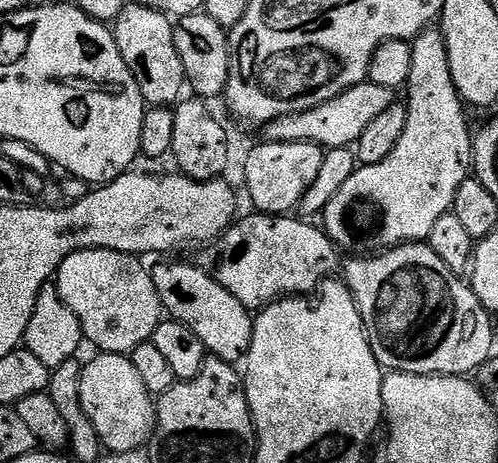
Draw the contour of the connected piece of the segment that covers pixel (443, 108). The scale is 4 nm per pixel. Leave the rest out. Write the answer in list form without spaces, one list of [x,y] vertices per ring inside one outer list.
[[[441,28],[425,29],[419,37],[414,38],[412,75],[408,75],[408,83],[404,86],[405,93],[404,135],[400,135],[400,143],[392,147],[392,155],[388,155],[388,159],[380,163],[358,165],[340,191],[332,196],[332,201],[324,212],[326,234],[339,250],[347,249],[347,254],[377,255],[388,249],[395,249],[398,245],[425,242],[430,236],[432,226],[440,220],[440,215],[453,210],[460,183],[464,183],[471,176],[474,160],[472,129],[470,133],[470,125],[466,122],[467,110],[452,83],[452,71],[448,67],[448,47],[444,43]]]

